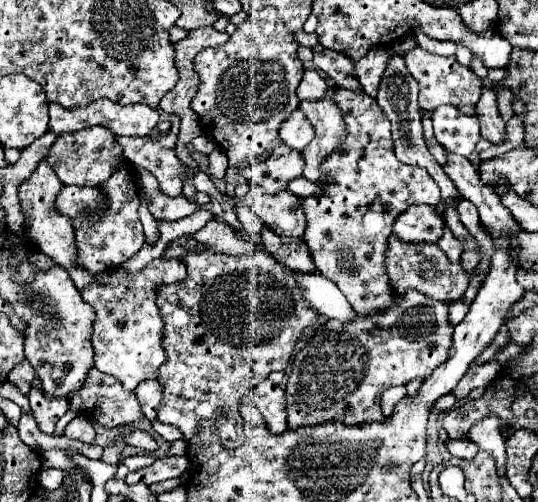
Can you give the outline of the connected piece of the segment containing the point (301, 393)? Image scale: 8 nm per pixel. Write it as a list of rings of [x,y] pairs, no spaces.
[[[407,289],[405,295],[399,295],[397,291],[393,291],[395,295],[395,305],[389,307],[389,309],[383,309],[381,313],[373,313],[373,315],[361,315],[361,313],[355,313],[355,319],[349,321],[349,323],[341,323],[337,319],[329,319],[323,327],[319,327],[315,331],[315,335],[305,343],[305,347],[295,355],[293,359],[293,367],[291,367],[291,375],[289,375],[289,381],[287,381],[287,387],[285,387],[285,399],[287,399],[287,429],[301,429],[301,427],[317,427],[317,425],[323,425],[323,423],[329,423],[329,421],[339,421],[339,423],[345,423],[345,425],[365,425],[365,423],[373,423],[373,421],[383,421],[387,417],[383,417],[381,413],[381,405],[379,405],[379,399],[381,399],[381,393],[393,385],[405,385],[409,383],[411,379],[421,379],[425,381],[433,369],[437,369],[437,365],[445,363],[449,359],[449,347],[453,343],[453,325],[449,321],[449,305],[443,303],[443,301],[435,301],[431,297],[427,297],[425,293],[419,293],[415,289]]]

